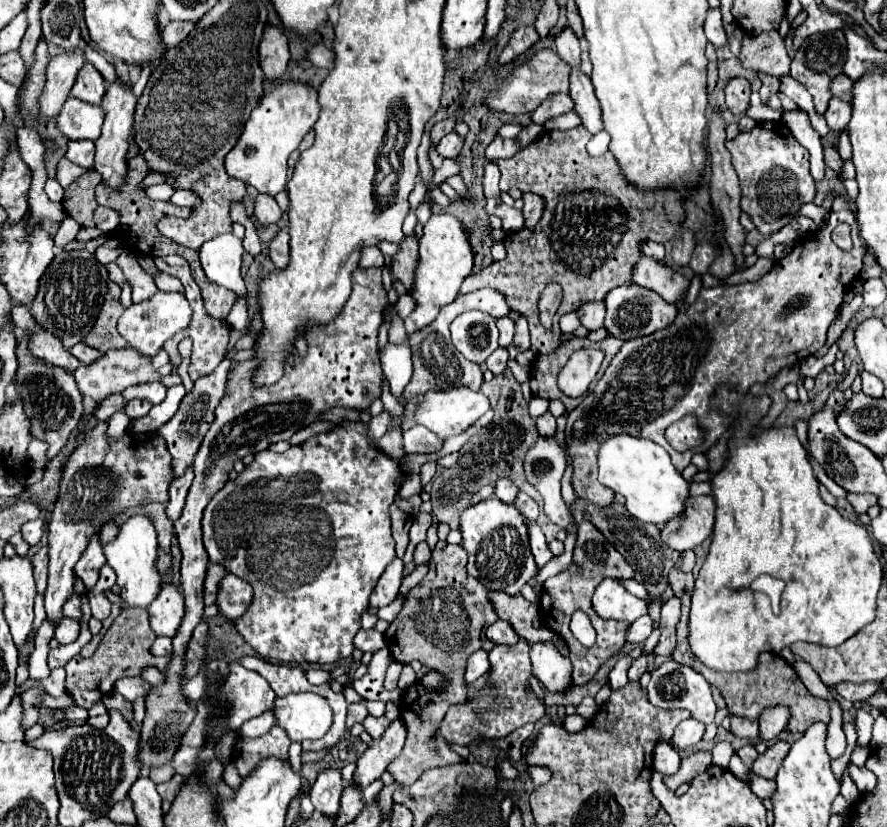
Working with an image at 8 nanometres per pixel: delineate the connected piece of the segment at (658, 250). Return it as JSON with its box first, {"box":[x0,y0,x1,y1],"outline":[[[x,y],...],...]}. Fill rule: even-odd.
{"box":[642,242,664,260],"outline":[[[642,242],[642,254],[656,260],[664,260],[664,246],[656,242]]]}

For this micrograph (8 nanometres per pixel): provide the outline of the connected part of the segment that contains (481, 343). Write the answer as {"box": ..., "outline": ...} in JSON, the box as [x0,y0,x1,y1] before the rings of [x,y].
{"box":[452,310,498,364],"outline":[[[468,310],[454,318],[452,344],[470,362],[482,364],[498,348],[498,328],[490,314],[482,310]]]}

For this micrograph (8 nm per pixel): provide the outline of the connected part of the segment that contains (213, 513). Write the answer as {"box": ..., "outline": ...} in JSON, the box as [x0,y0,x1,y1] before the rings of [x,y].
{"box":[202,424,404,664],"outline":[[[348,424],[328,434],[318,434],[308,438],[300,446],[292,446],[284,454],[276,454],[270,450],[258,452],[254,462],[248,464],[236,480],[228,480],[222,490],[216,492],[216,496],[210,500],[210,504],[204,510],[202,518],[202,532],[204,532],[204,546],[212,562],[226,566],[234,576],[246,580],[254,588],[254,600],[248,608],[248,612],[236,620],[236,630],[244,636],[244,640],[264,658],[274,658],[280,662],[316,662],[316,664],[332,664],[336,660],[348,658],[354,650],[352,638],[360,630],[360,614],[368,610],[368,598],[386,570],[386,566],[396,558],[394,552],[394,540],[390,532],[390,516],[388,508],[394,502],[394,494],[400,488],[404,480],[404,472],[398,464],[394,464],[390,458],[386,458],[378,448],[370,446],[366,440],[366,426],[364,424]]]}

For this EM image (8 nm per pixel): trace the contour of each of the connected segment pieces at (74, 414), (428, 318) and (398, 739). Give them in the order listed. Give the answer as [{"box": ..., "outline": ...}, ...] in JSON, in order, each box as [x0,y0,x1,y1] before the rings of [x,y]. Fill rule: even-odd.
[{"box":[14,342,82,458],"outline":[[[20,342],[20,358],[18,358],[18,370],[14,376],[16,390],[22,396],[22,402],[26,406],[26,418],[30,418],[30,434],[34,438],[48,444],[46,458],[54,458],[62,446],[66,446],[70,434],[82,420],[82,394],[74,382],[74,378],[58,366],[44,364],[38,358],[34,358],[28,352],[28,342]]]},{"box":[406,214,474,336],"outline":[[[440,214],[440,216],[432,216],[424,226],[440,226],[440,228],[432,230],[430,234],[426,234],[420,240],[420,264],[416,270],[414,292],[412,292],[418,308],[406,318],[408,336],[414,334],[416,330],[422,330],[424,326],[428,326],[438,316],[440,308],[454,302],[462,280],[472,272],[472,264],[474,264],[468,236],[462,230],[462,224],[458,218],[454,218],[450,214]],[[416,288],[422,288],[424,292],[416,292]]]},{"box":[352,720,406,790],"outline":[[[394,720],[388,730],[384,732],[384,736],[380,740],[376,740],[358,760],[356,772],[352,776],[352,782],[358,782],[358,786],[362,786],[362,790],[372,784],[374,780],[378,780],[382,776],[382,772],[386,770],[388,762],[392,758],[396,758],[404,746],[406,740],[406,728],[402,720]]]}]

